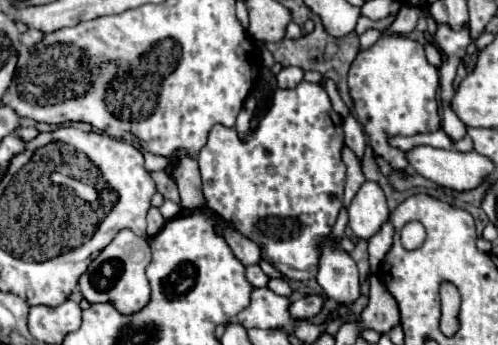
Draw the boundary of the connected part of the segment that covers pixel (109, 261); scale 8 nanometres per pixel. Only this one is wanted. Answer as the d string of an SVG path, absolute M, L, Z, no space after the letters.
M123 229L81 275L79 289L89 303L113 303L119 313L137 313L151 299L149 281L145 277L145 267L149 259L151 259L151 249L147 239L135 235L129 229Z

